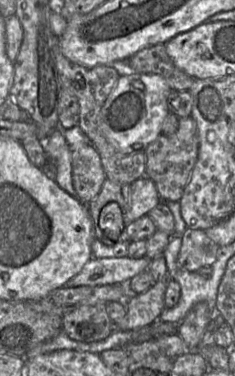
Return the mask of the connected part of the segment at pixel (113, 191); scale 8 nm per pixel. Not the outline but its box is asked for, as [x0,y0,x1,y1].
[88,178,133,246]

